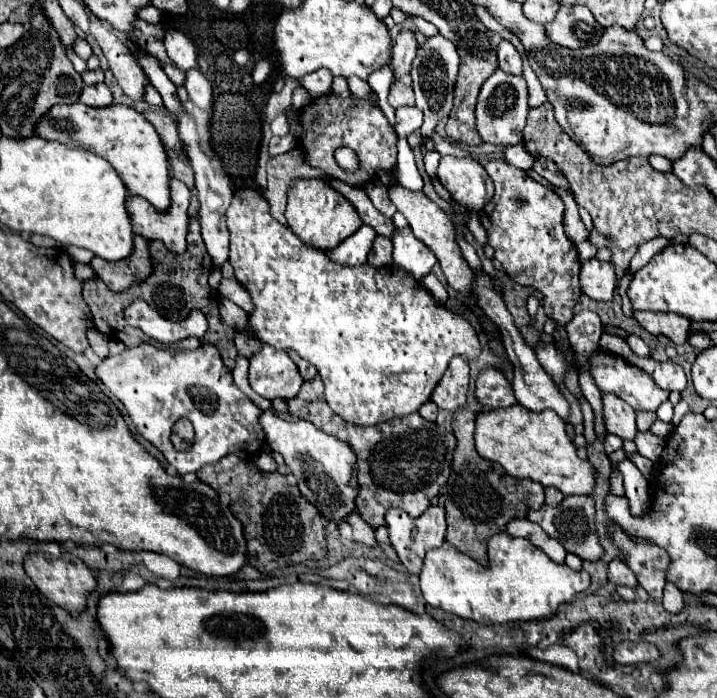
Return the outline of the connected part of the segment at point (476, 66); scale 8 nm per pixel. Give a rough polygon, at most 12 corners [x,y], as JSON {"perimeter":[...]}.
{"perimeter":[[496,51],[462,57],[450,139],[482,143],[474,105],[480,83],[498,67]]}

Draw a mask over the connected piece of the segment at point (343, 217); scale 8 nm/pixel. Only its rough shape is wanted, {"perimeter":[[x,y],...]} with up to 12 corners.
{"perimeter":[[324,179],[290,185],[292,233],[320,251],[362,227],[354,205]]}

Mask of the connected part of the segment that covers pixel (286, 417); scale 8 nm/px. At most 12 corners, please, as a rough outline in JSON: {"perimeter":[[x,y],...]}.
{"perimeter":[[274,409],[260,425],[324,519],[356,511],[348,443]]}

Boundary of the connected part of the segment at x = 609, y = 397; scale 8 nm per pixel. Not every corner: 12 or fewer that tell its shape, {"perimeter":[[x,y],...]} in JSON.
{"perimeter":[[602,393],[608,433],[634,439],[636,413],[618,395]]}

